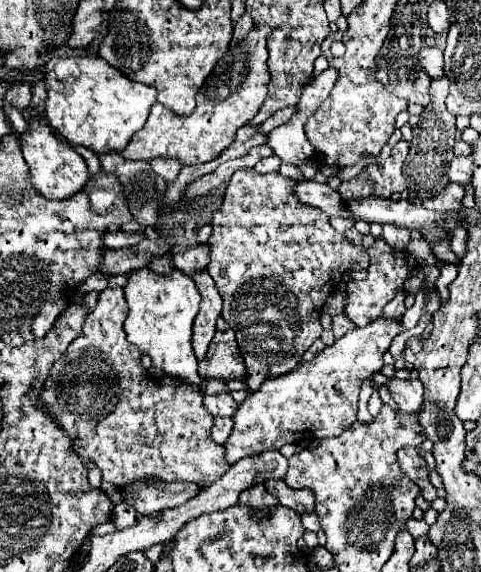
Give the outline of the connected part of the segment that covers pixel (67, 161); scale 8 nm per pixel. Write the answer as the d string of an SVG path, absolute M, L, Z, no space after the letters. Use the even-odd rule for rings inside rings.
M34 108L30 112L28 128L20 136L22 154L30 166L32 184L38 188L38 192L42 192L42 196L46 196L50 200L70 198L74 192L84 188L84 184L90 178L90 172L86 168L84 158L72 146L64 144L48 124L40 124L40 120L42 120L42 114Z

